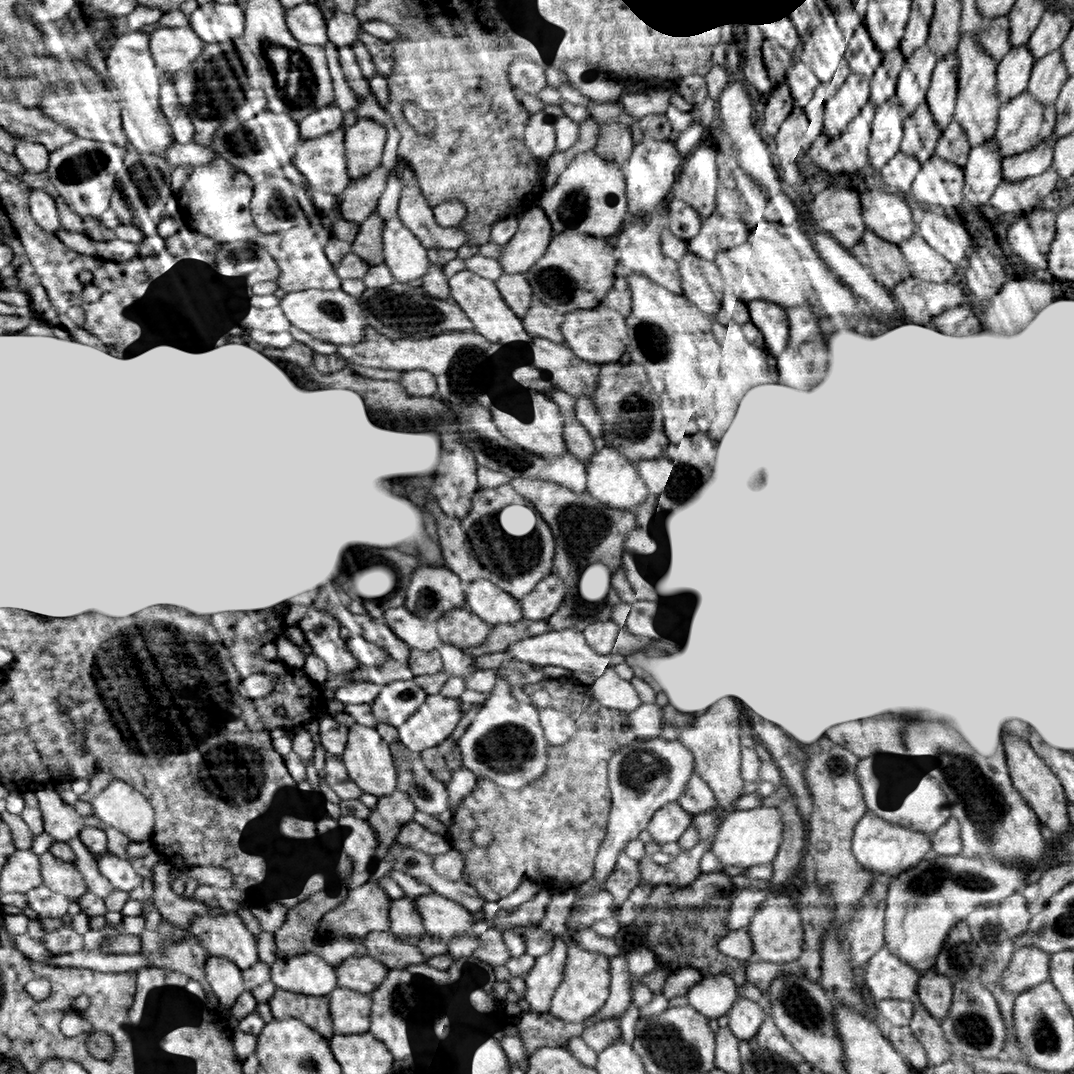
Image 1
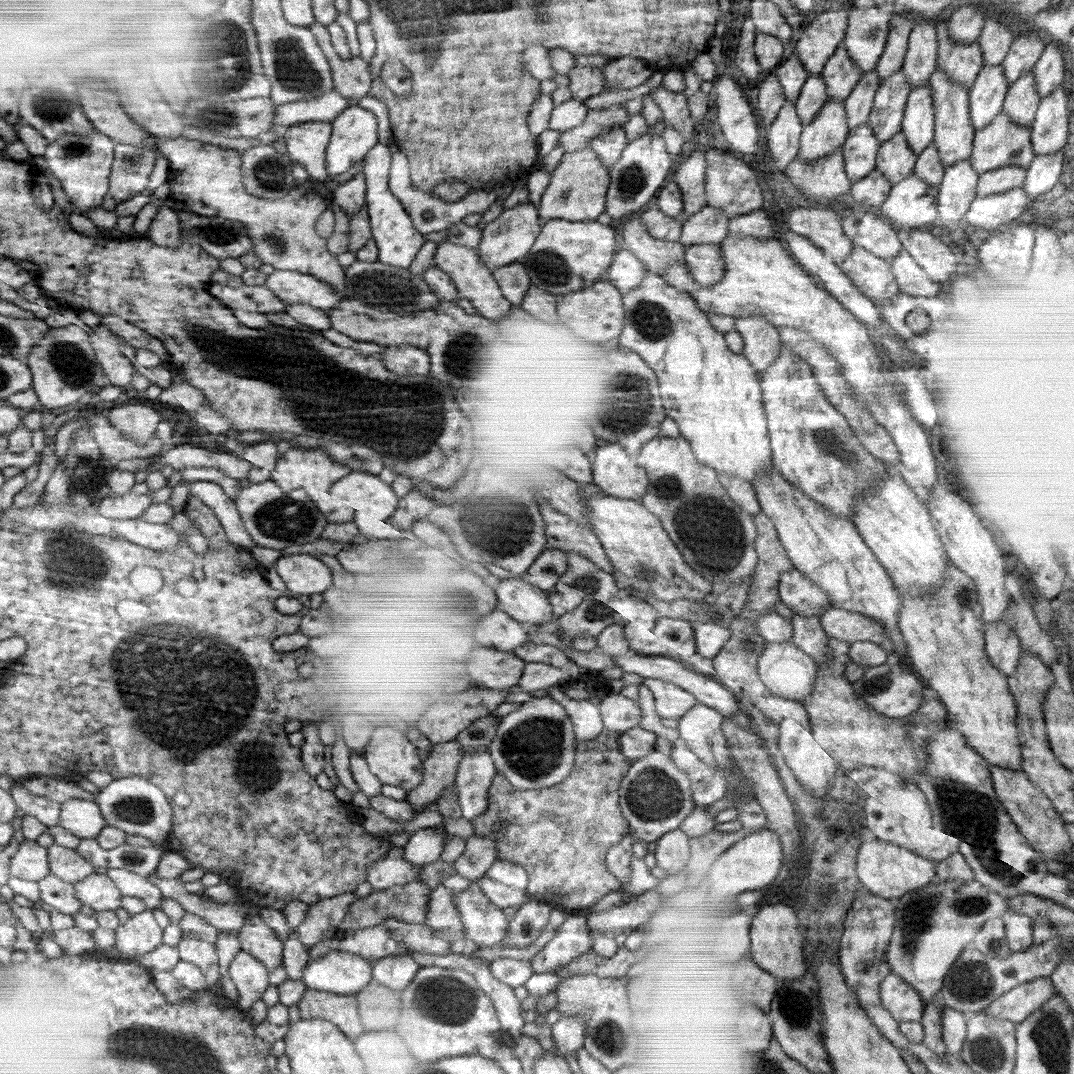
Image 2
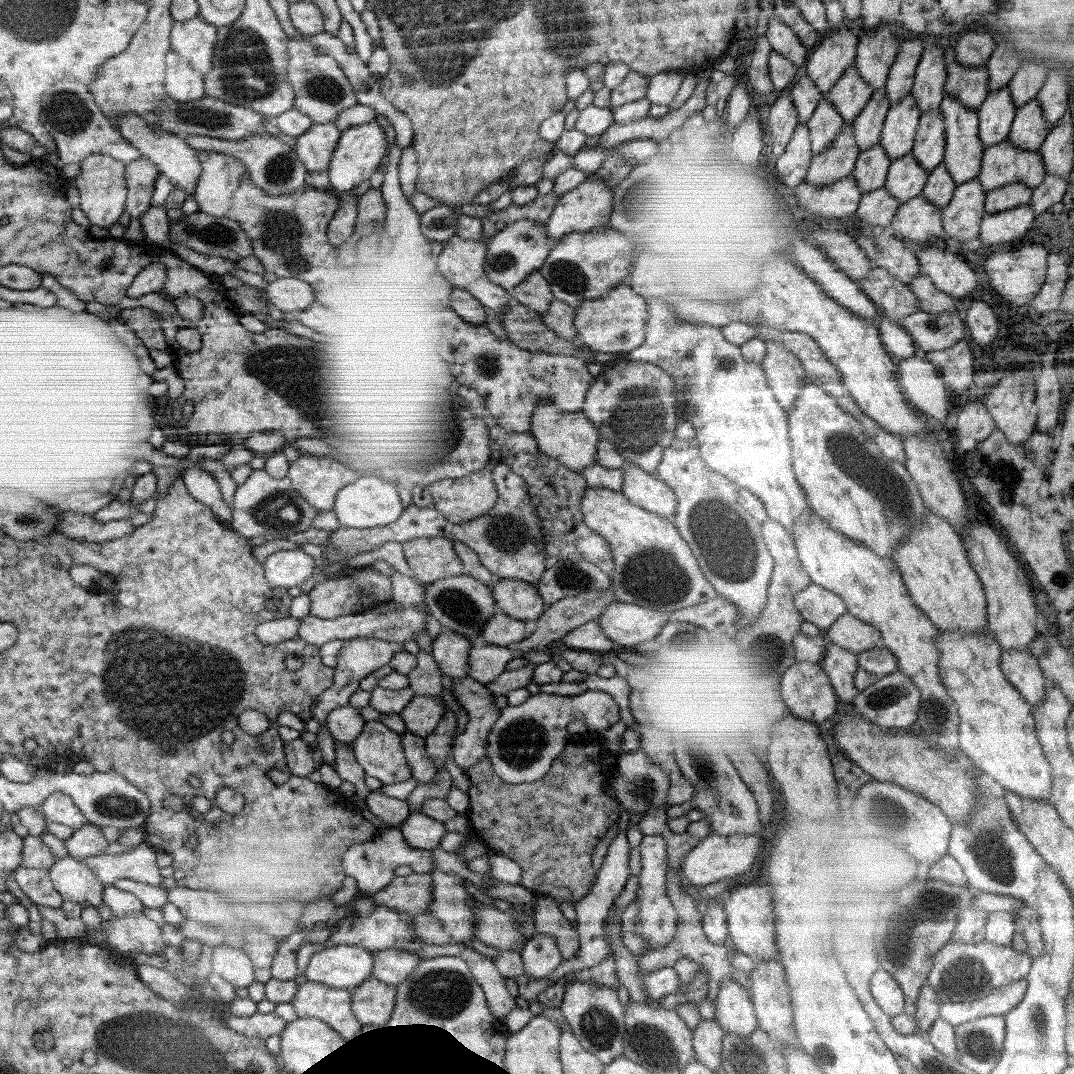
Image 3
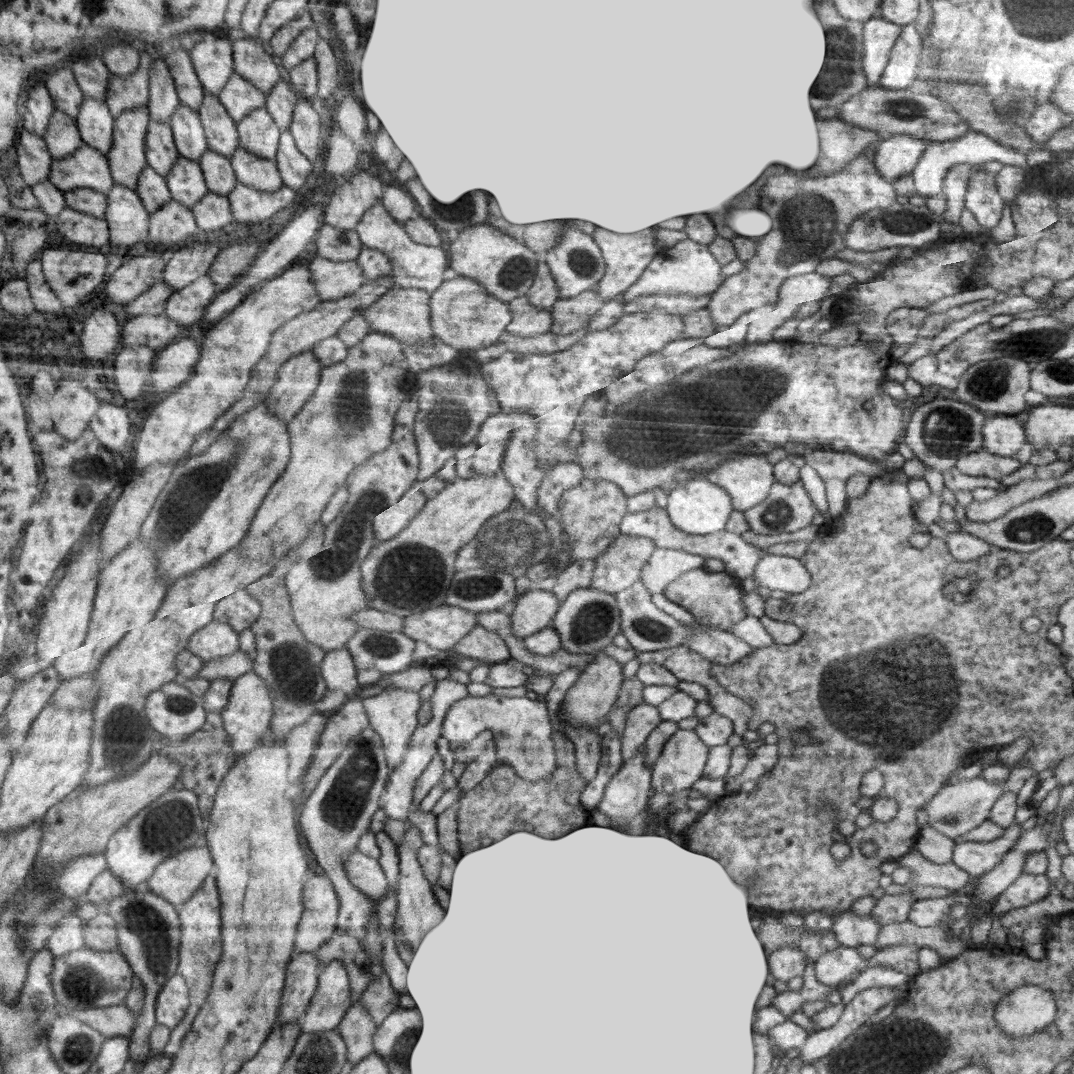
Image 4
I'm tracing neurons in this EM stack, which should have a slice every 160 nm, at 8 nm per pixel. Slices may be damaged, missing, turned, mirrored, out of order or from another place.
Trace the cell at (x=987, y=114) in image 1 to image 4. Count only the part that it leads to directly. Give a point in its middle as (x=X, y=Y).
(x=127, y=159)

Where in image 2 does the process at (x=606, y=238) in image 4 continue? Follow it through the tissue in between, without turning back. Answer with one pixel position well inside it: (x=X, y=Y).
(x=463, y=264)

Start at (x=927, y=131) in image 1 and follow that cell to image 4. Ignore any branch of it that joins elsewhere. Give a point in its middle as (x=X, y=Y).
(x=186, y=184)

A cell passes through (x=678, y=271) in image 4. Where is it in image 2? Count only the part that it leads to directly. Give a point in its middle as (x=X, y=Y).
(x=398, y=241)

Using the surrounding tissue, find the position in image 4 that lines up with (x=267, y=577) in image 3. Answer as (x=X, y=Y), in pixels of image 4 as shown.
(x=793, y=583)

